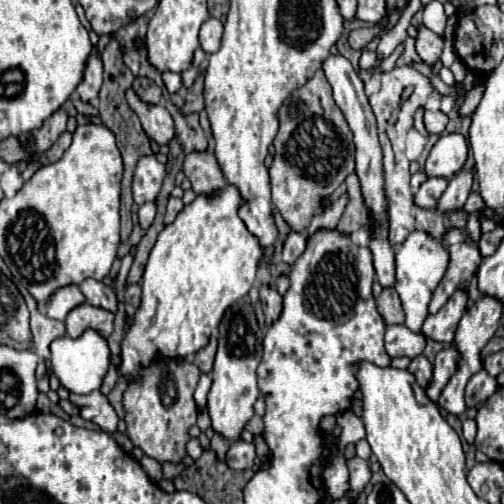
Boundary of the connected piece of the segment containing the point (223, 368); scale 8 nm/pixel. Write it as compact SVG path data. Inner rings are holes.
M236 302L230 310L226 310L222 318L218 352L212 370L214 382L208 392L208 414L212 420L212 428L230 442L240 442L244 426L254 416L254 404L260 396L256 382L256 368L260 358L262 358L262 332L258 328L254 310L250 306L244 306L244 302Z

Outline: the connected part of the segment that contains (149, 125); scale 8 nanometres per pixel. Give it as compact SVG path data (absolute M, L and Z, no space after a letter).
M128 90L126 98L130 102L130 108L136 110L144 132L158 144L170 144L170 140L176 136L174 120L170 116L170 112L160 104L150 106L150 104L138 102L138 96L134 94L134 90Z

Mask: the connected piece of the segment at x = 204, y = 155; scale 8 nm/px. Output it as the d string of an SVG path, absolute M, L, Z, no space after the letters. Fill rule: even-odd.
M212 150L188 154L184 160L184 174L198 196L210 196L228 186Z

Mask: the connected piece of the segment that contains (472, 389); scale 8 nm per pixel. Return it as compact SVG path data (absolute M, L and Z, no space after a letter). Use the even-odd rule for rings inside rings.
M486 370L476 372L466 386L466 406L472 408L476 404L482 404L486 398L494 394L496 388L498 388L498 382L494 376L490 376Z

